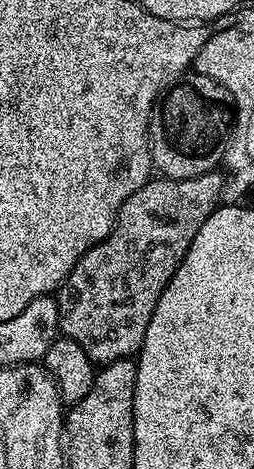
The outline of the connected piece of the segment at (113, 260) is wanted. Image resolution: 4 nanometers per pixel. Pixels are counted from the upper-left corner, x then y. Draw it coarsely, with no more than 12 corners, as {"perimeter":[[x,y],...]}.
{"perimeter":[[223,172],[149,179],[55,294],[97,366],[150,315],[221,204]]}

